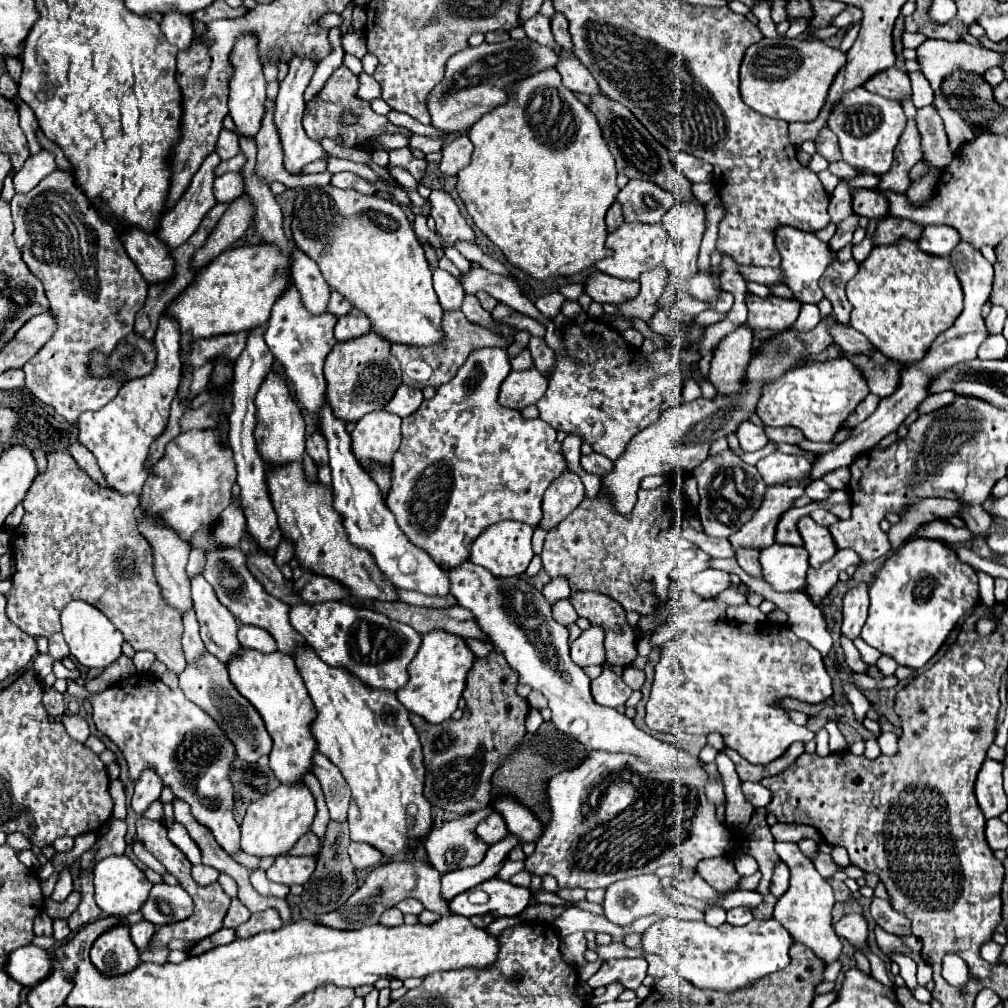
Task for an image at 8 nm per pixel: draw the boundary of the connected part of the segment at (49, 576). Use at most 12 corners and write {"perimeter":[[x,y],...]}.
{"perimeter":[[48,454],[12,532],[6,614],[60,630],[70,600],[180,674],[134,496]]}

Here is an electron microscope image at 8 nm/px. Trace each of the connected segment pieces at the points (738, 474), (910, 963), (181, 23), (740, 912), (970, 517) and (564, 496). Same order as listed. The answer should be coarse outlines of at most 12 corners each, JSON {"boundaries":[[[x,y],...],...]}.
{"boundaries":[[[730,448],[692,476],[708,536],[728,538],[762,506],[766,484]],[[902,952],[890,960],[900,966],[900,976],[910,990],[916,990],[916,962]],[[166,14],[160,28],[178,52],[190,50],[190,16]],[[738,906],[728,912],[728,922],[734,926],[748,924],[752,910]],[[970,508],[962,518],[966,526],[978,534],[988,536],[992,516]],[[574,472],[546,490],[540,528],[550,532],[584,500]]]}

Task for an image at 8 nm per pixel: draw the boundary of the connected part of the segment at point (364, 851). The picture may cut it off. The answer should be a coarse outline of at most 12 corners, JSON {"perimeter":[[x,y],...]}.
{"perimeter":[[364,842],[348,848],[352,864],[372,868],[382,862],[382,852]]}

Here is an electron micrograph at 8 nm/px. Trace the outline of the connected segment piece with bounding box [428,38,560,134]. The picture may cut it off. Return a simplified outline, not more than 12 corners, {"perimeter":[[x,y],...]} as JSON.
{"perimeter":[[534,40],[464,48],[430,94],[432,124],[470,128],[508,88],[554,68]]}

